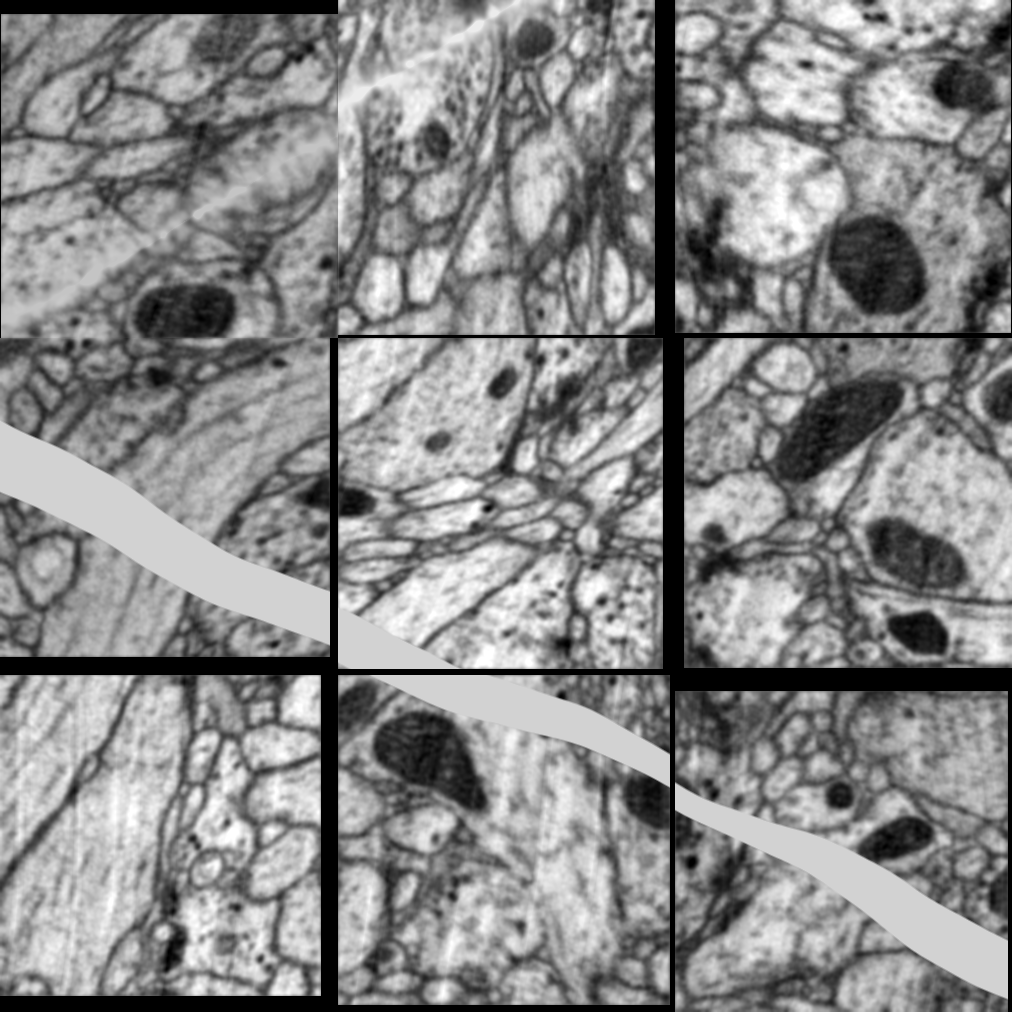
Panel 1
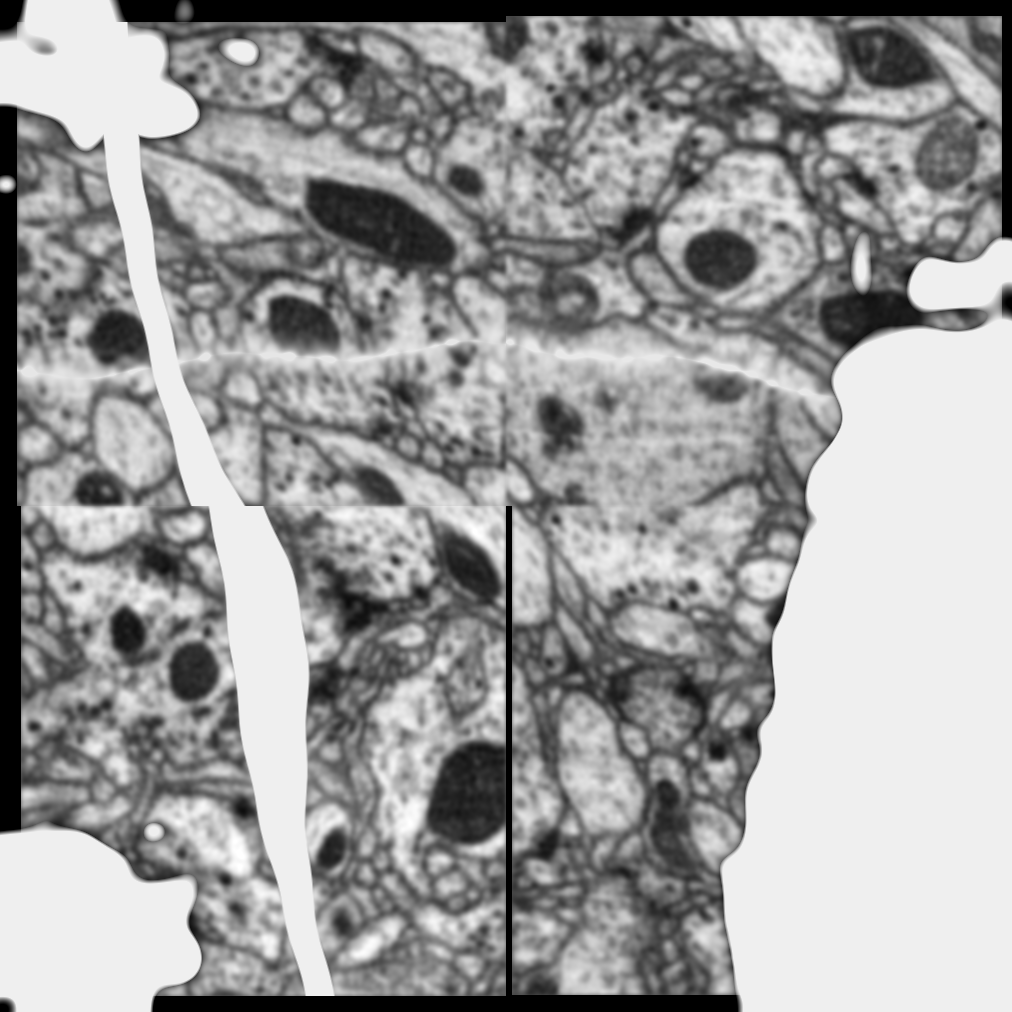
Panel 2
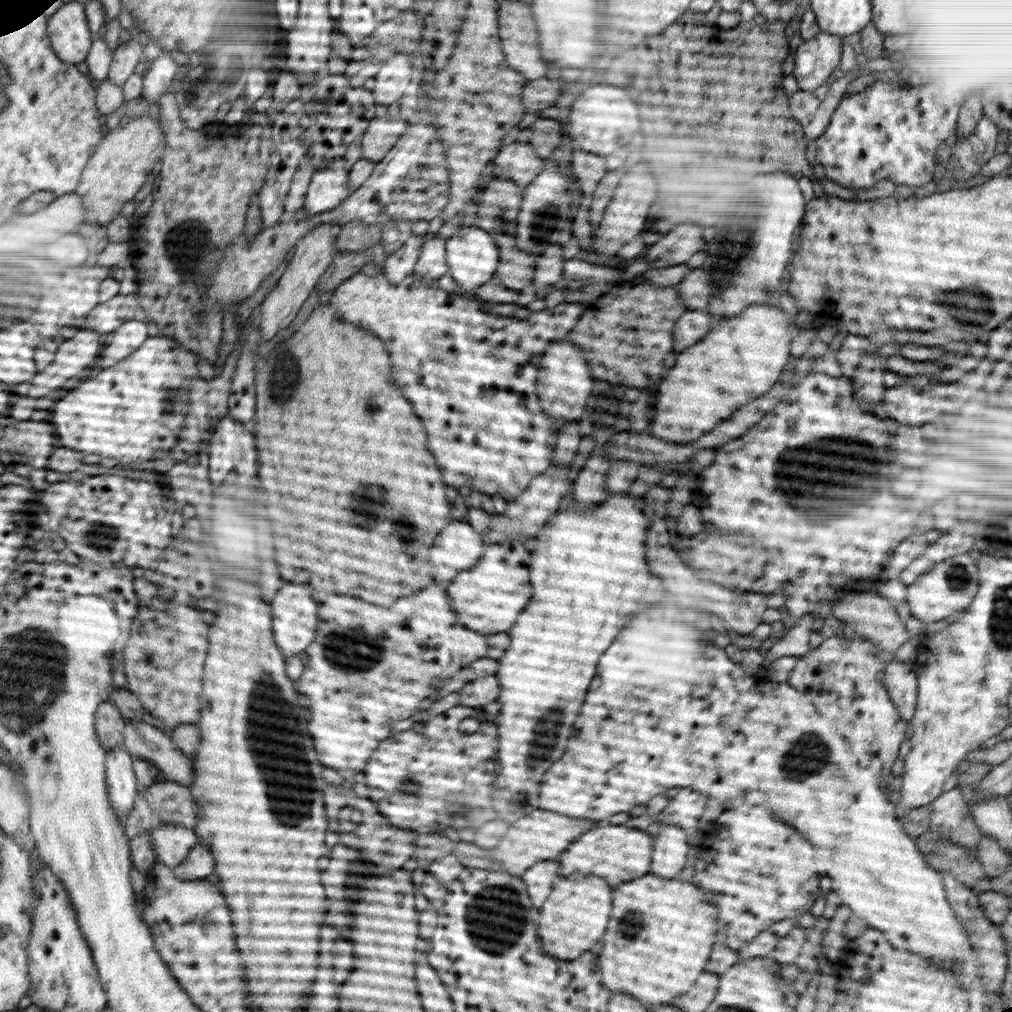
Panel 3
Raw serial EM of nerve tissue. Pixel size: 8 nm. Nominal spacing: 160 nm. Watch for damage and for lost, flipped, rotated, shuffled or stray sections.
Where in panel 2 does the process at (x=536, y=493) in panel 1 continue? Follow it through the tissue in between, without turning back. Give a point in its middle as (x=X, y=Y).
(x=568, y=590)

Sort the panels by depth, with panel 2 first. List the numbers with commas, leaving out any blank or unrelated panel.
2, 3, 1

